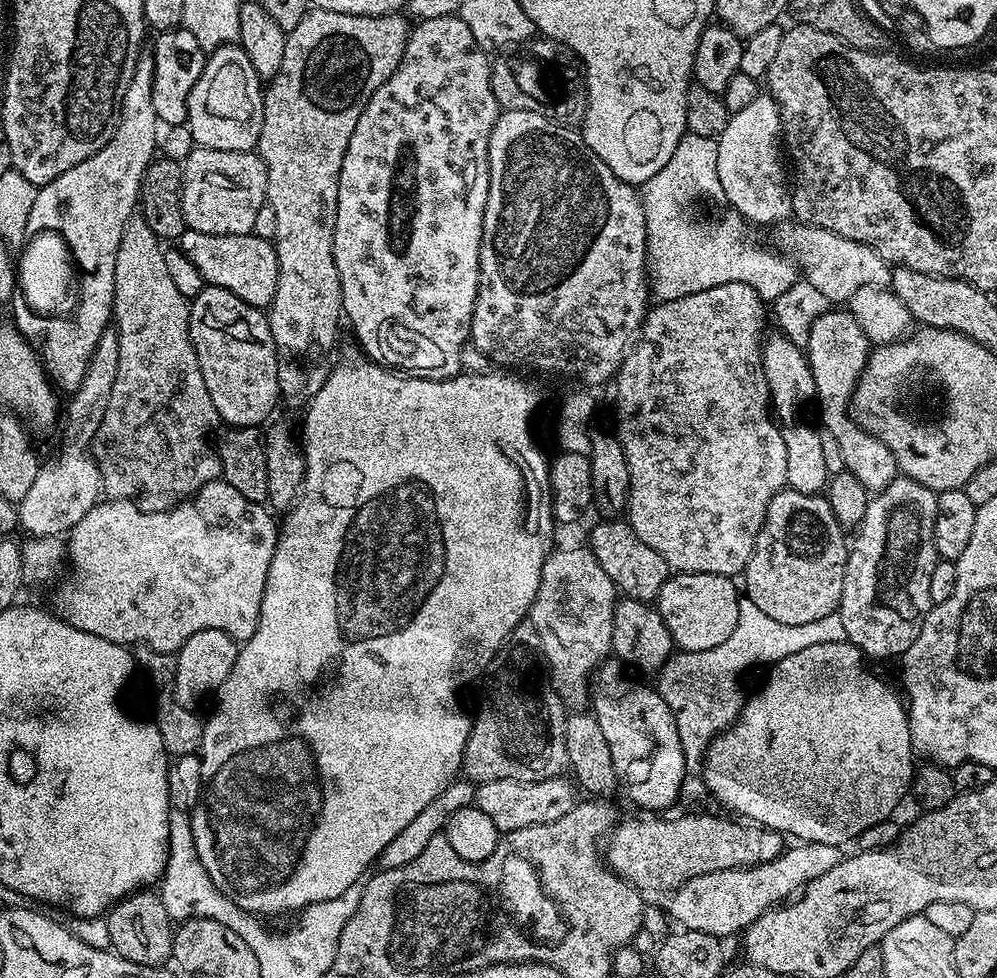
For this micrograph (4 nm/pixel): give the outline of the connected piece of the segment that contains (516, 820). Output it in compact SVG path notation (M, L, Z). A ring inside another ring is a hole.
M564 776L546 778L538 782L518 782L514 778L498 778L494 782L477 784L474 807L494 822L500 834L539 828L541 824L558 822L578 803L577 789L571 779Z

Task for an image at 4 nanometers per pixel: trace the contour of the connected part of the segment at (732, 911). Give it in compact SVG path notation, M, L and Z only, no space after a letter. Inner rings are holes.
M796 842L785 847L784 853L770 862L762 862L749 868L734 870L714 870L714 874L698 874L698 878L690 878L671 893L672 901L668 904L668 912L677 920L681 929L690 932L701 932L711 936L727 938L737 932L743 933L763 912L795 897L814 878L834 870L842 858L842 848L838 844L822 842Z

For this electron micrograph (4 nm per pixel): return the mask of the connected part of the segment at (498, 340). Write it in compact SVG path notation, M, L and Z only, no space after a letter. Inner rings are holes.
M514 110L513 112L501 111L499 118L494 122L494 130L490 130L490 138L488 139L488 197L486 198L486 210L484 211L484 225L482 226L482 246L478 254L478 266L480 267L480 281L478 282L478 294L474 302L474 314L472 315L472 335L470 337L471 347L476 347L482 355L488 360L493 360L496 366L512 366L508 364L525 364L528 368L541 368L544 372L553 372L556 376L569 376L572 380L581 380L581 385L592 386L588 384L604 384L613 379L616 373L620 371L620 363L624 361L626 353L629 351L630 343L628 339L632 335L641 331L645 316L648 315L650 307L650 280L646 275L646 257L648 254L648 235L646 234L646 222L644 221L644 207L640 201L637 189L631 184L627 184L625 180L619 180L610 170L610 166L606 166L606 162L602 162L602 158L598 158L598 154L594 154L584 145L583 135L579 131L573 130L571 127L565 126L555 119L543 116L543 111Z

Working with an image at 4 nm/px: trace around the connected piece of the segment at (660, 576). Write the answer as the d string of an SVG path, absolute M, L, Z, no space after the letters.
M604 518L588 532L587 547L598 558L598 566L610 574L617 589L629 600L655 601L656 596L667 582L670 569L666 558L658 554L658 550L650 550L638 534L634 534L632 527L624 518Z

